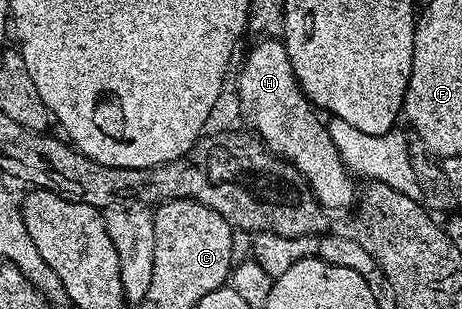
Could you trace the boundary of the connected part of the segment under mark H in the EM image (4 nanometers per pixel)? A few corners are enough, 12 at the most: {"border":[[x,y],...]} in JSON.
{"border":[[282,39],[239,72],[239,110],[324,209],[354,179],[299,86]]}

